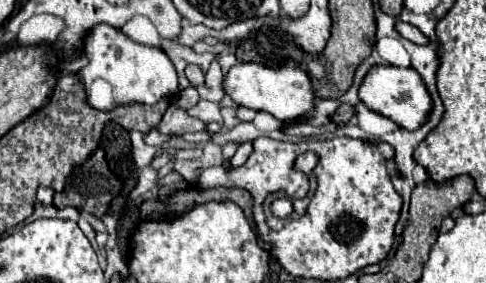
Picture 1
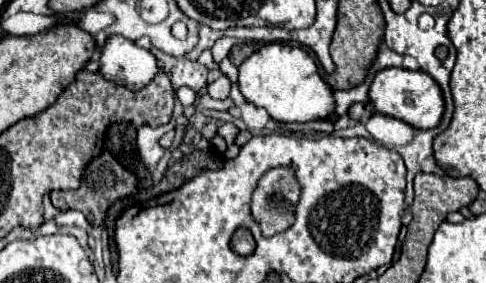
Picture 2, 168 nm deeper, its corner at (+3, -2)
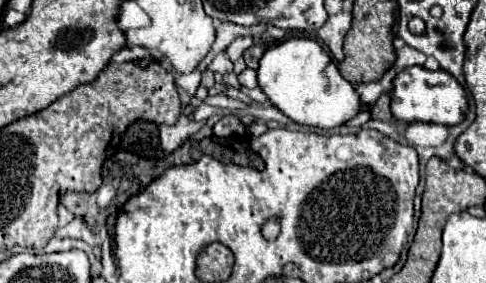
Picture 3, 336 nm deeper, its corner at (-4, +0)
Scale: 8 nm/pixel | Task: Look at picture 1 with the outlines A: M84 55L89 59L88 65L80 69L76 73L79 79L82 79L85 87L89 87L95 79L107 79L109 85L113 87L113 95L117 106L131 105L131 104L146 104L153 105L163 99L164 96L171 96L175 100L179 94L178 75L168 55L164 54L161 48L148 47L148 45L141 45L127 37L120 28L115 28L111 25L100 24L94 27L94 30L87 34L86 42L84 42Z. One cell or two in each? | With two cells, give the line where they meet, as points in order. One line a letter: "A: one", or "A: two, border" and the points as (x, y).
A: one

